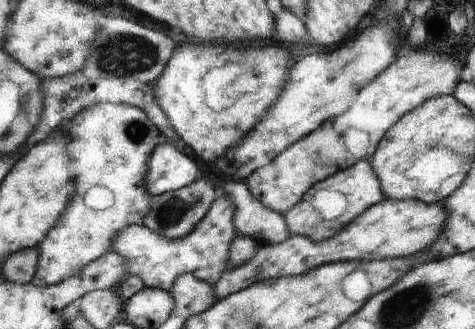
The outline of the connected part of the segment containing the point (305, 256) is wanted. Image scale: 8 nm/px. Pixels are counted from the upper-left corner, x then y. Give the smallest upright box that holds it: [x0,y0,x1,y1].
[213,197,448,301]

